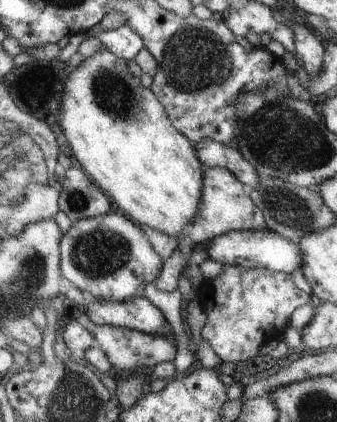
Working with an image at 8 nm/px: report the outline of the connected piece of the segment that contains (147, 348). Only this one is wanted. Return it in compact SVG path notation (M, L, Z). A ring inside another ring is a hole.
M109 324L91 325L89 329L99 349L105 353L112 365L111 375L115 378L125 374L135 374L138 370L147 369L161 362L173 362L176 356L176 343L167 334L150 334Z

